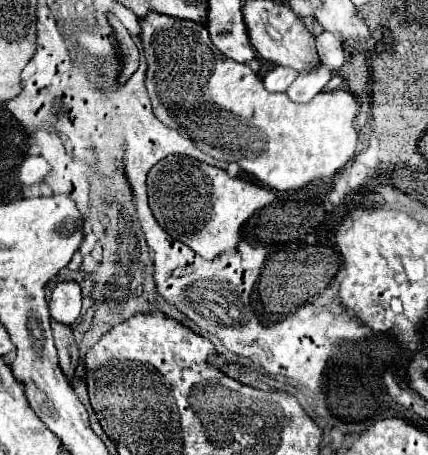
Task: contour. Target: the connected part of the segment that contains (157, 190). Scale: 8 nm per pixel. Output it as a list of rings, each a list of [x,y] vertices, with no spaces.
[[[172,155],[154,165],[148,173],[148,199],[150,209],[158,221],[158,225],[176,241],[188,245],[192,251],[196,251],[204,259],[214,259],[222,255],[228,249],[236,249],[240,243],[240,229],[242,225],[262,207],[268,207],[274,201],[274,191],[230,177],[226,171],[206,165],[192,157],[180,157]]]

